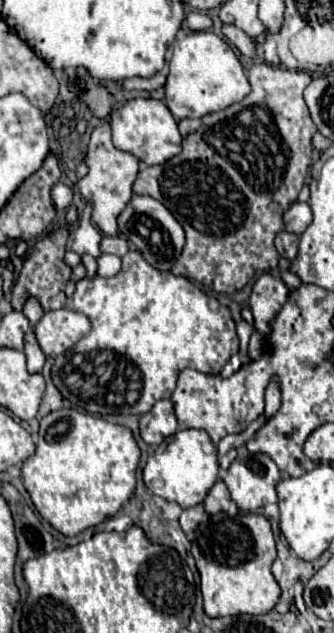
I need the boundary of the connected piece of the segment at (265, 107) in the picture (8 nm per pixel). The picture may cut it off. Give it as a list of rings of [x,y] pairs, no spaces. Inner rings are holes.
[[[254,64],[248,70],[252,90],[242,102],[196,120],[180,120],[182,152],[162,166],[144,166],[140,170],[134,182],[134,194],[152,196],[162,202],[186,232],[186,246],[172,268],[174,274],[194,278],[216,292],[232,294],[242,290],[256,272],[268,272],[278,266],[280,256],[274,238],[284,230],[282,214],[296,202],[304,186],[312,156],[312,136],[318,132],[302,98],[310,80],[306,72]]]

